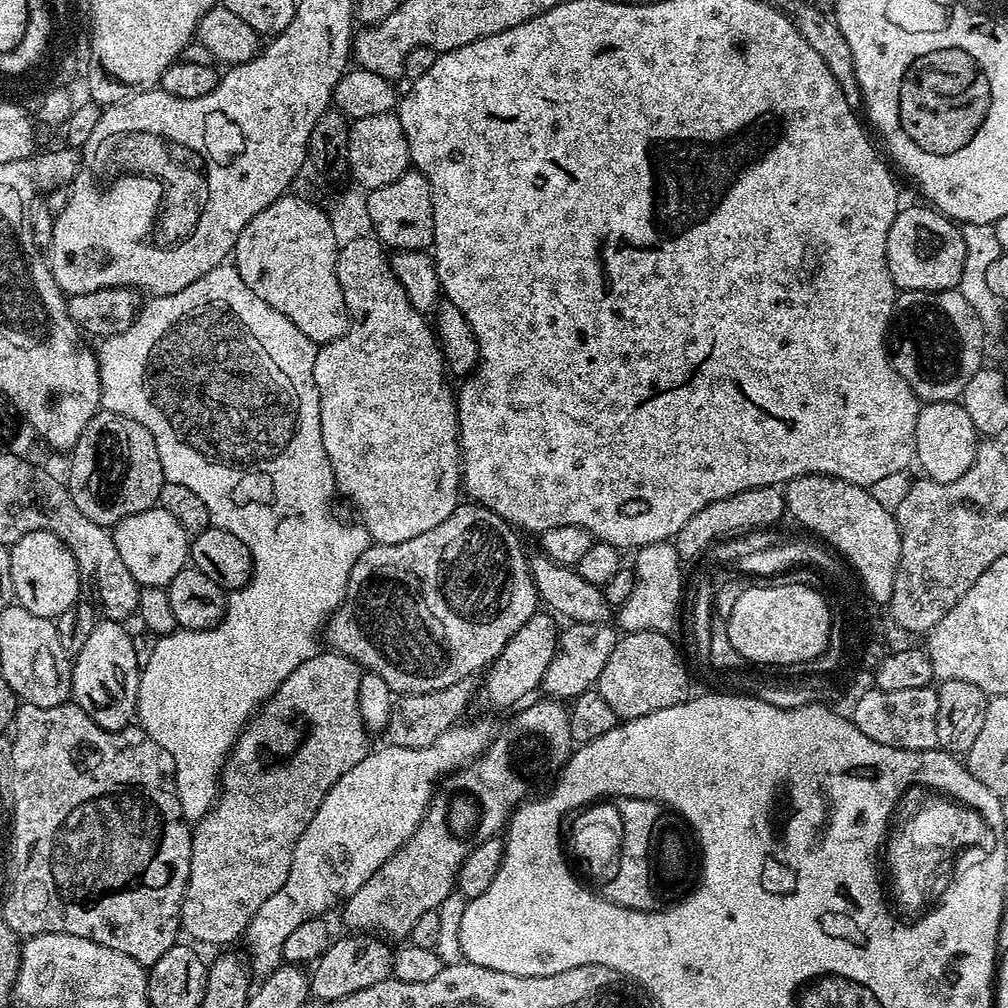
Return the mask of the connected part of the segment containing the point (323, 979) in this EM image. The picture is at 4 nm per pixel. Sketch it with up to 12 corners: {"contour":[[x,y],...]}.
{"contour":[[376,934],[331,941],[311,969],[316,1000],[341,1000],[392,976]]}

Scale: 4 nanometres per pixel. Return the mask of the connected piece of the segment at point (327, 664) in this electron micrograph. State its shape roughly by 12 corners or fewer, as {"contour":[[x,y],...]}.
{"contour":[[306,658],[195,825],[185,937],[232,946],[356,748],[360,665]]}

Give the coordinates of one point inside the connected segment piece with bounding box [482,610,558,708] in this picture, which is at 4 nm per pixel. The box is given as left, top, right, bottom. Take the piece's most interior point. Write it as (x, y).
(520, 668)

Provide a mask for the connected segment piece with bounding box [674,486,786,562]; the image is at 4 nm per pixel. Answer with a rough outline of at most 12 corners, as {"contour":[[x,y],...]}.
{"contour":[[779,487],[702,506],[674,537],[681,561],[785,519]]}

